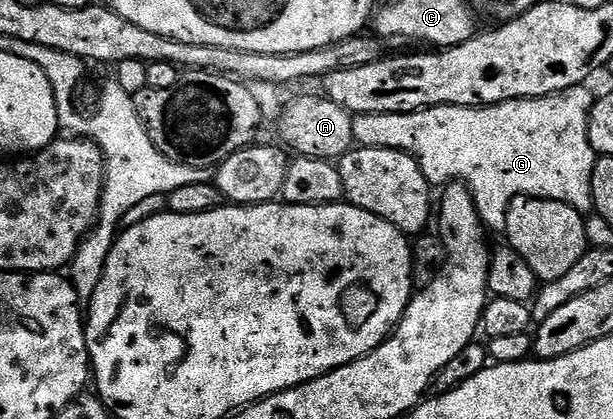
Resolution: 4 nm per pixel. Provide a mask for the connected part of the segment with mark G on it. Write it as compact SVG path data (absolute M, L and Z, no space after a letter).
M580 85L570 87L564 91L558 91L555 95L546 95L536 99L510 99L504 103L498 103L492 107L427 107L423 111L414 111L404 115L356 115L353 118L353 137L355 143L361 147L384 147L385 149L397 149L398 151L407 151L419 160L421 169L425 173L428 183L432 185L446 185L452 181L467 184L471 190L473 201L477 205L477 213L483 219L483 226L488 232L499 233L506 232L507 229L507 210L509 205L518 195L525 195L533 199L552 199L568 203L570 207L576 207L581 213L587 213L593 207L593 169L597 152L591 147L589 141L589 117L592 109L595 108L596 96L591 95L590 86Z

